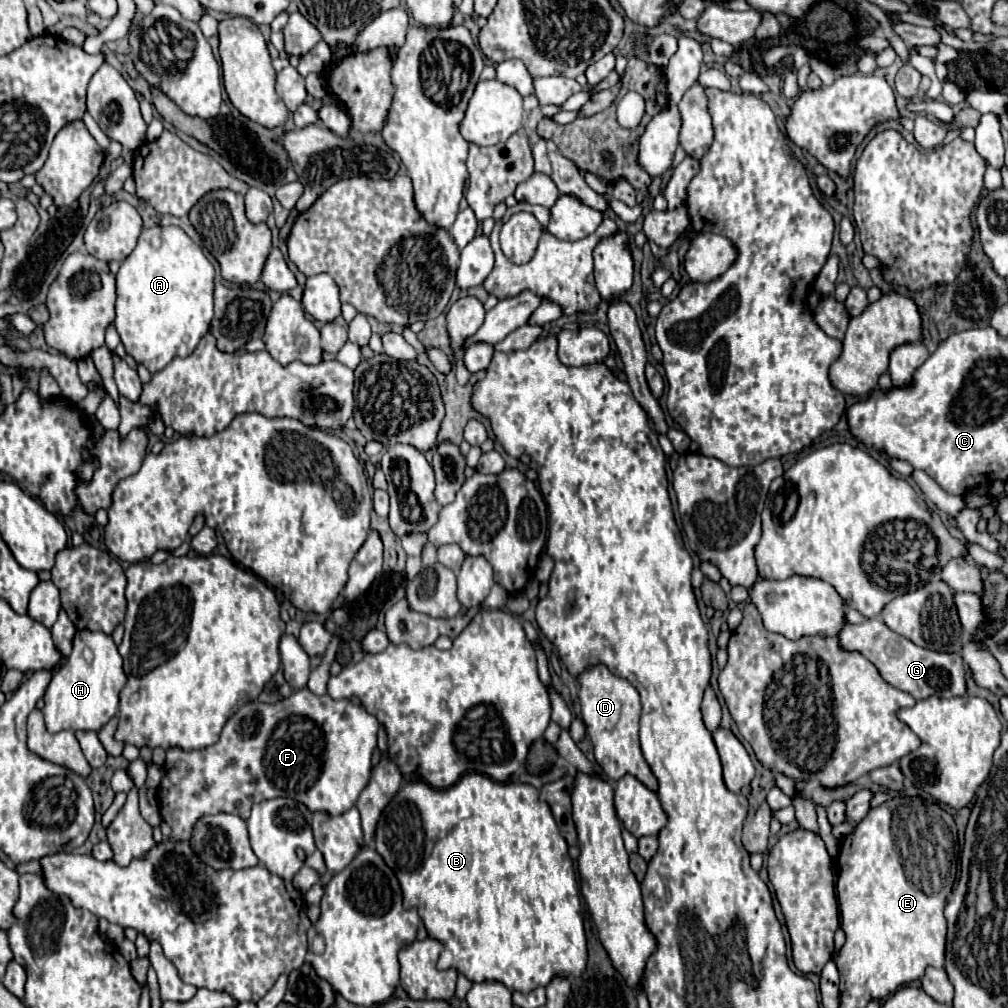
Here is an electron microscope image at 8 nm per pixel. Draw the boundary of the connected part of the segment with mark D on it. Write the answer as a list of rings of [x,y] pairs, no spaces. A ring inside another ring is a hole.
[[[596,665],[584,671],[578,677],[580,683],[580,705],[582,705],[582,719],[586,723],[586,731],[590,735],[592,727],[592,745],[596,763],[602,767],[608,779],[618,781],[624,775],[634,775],[642,781],[648,789],[658,789],[658,779],[654,777],[652,769],[648,767],[639,741],[640,697],[638,691],[622,677],[612,675],[604,665]]]

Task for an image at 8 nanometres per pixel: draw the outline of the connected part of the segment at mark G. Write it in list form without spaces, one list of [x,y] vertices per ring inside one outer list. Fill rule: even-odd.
[[[868,619],[860,625],[846,625],[840,631],[840,645],[848,651],[860,651],[868,661],[872,661],[884,681],[890,685],[908,691],[914,699],[928,699],[932,695],[938,697],[962,697],[966,695],[966,667],[958,653],[938,653],[924,647],[914,645],[906,637],[890,631],[884,621]]]

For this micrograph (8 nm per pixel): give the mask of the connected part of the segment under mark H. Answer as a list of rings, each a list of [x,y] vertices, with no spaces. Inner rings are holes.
[[[78,631],[74,637],[74,649],[62,669],[52,677],[46,695],[44,695],[44,721],[50,733],[58,733],[62,729],[72,731],[100,731],[118,711],[118,693],[128,681],[122,669],[122,657],[112,637],[104,633]],[[84,647],[94,651],[94,661],[86,663],[82,657]]]

